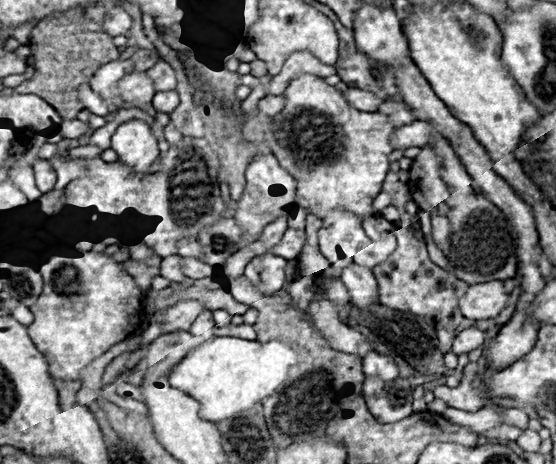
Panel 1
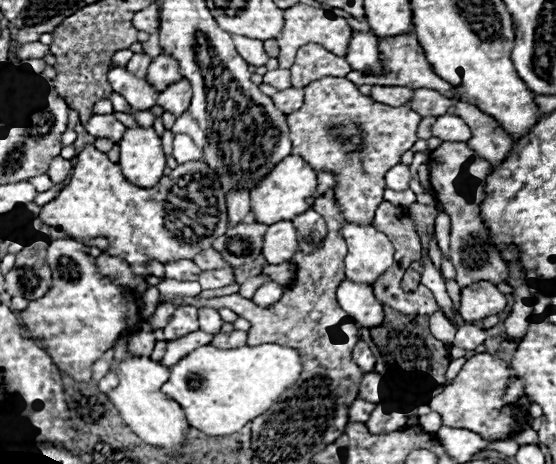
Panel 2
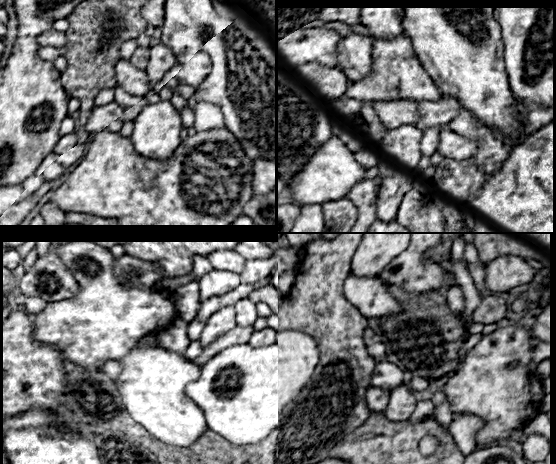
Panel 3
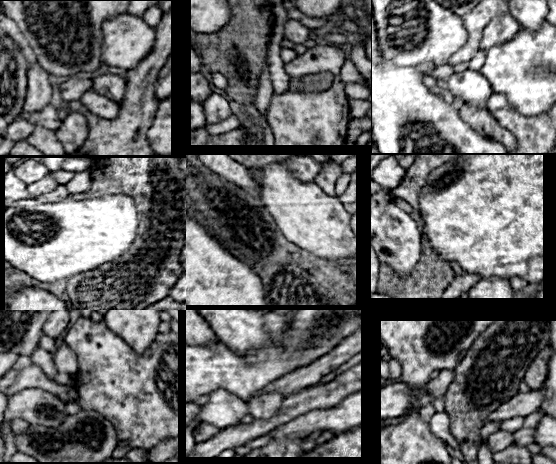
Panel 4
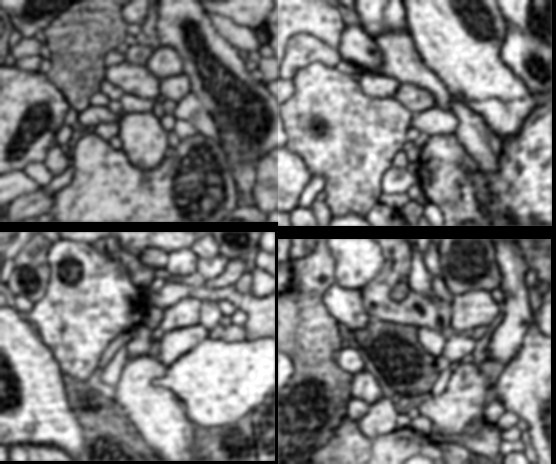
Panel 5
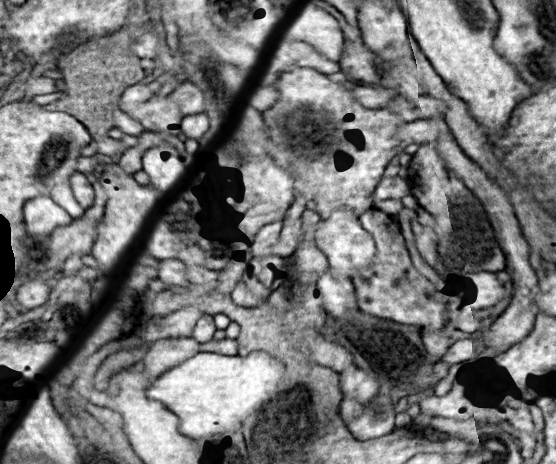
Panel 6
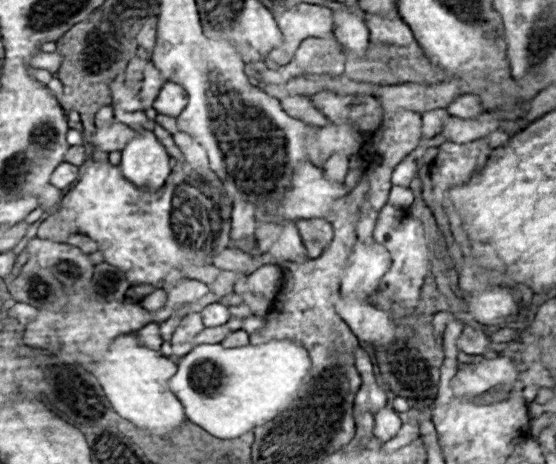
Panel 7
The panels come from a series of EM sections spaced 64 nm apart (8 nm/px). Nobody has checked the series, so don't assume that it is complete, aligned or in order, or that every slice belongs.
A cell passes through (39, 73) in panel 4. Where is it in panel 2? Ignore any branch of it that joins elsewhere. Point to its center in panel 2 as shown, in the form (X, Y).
(239, 200)

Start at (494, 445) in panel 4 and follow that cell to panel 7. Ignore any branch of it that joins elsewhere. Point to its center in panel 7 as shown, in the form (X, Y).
(123, 99)

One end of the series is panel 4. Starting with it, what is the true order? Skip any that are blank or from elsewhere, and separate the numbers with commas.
4, 7, 3, 2, 5, 6, 1

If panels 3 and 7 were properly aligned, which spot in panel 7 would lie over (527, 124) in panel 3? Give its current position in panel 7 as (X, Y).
(529, 111)

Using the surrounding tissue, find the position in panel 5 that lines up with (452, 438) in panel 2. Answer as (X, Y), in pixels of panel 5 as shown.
(441, 447)

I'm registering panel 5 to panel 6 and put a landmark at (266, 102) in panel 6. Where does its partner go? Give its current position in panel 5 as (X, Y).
(282, 97)

